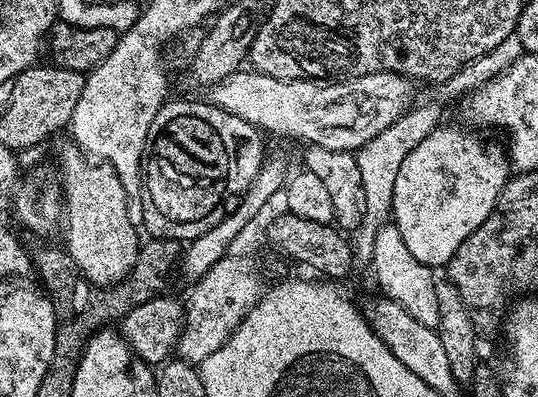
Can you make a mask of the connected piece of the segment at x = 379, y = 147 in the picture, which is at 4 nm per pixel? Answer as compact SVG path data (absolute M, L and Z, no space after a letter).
M426 101L419 105L411 106L409 110L403 113L398 120L392 122L388 129L373 137L364 146L359 147L356 154L358 164L360 165L360 178L364 180L364 205L366 206L366 218L364 220L365 230L373 233L382 228L382 224L387 222L392 215L392 189L396 185L396 177L400 173L400 164L404 157L428 137L435 127L439 126L440 119L435 117L434 108L438 106L437 102Z

